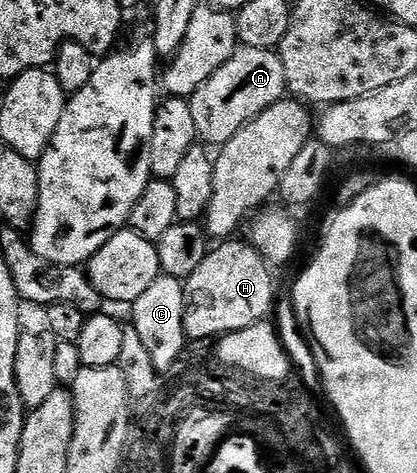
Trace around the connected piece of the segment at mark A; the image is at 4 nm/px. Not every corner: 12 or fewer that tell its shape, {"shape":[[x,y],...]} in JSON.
{"shape":[[242,45],[188,100],[221,147],[283,100],[277,52]]}

